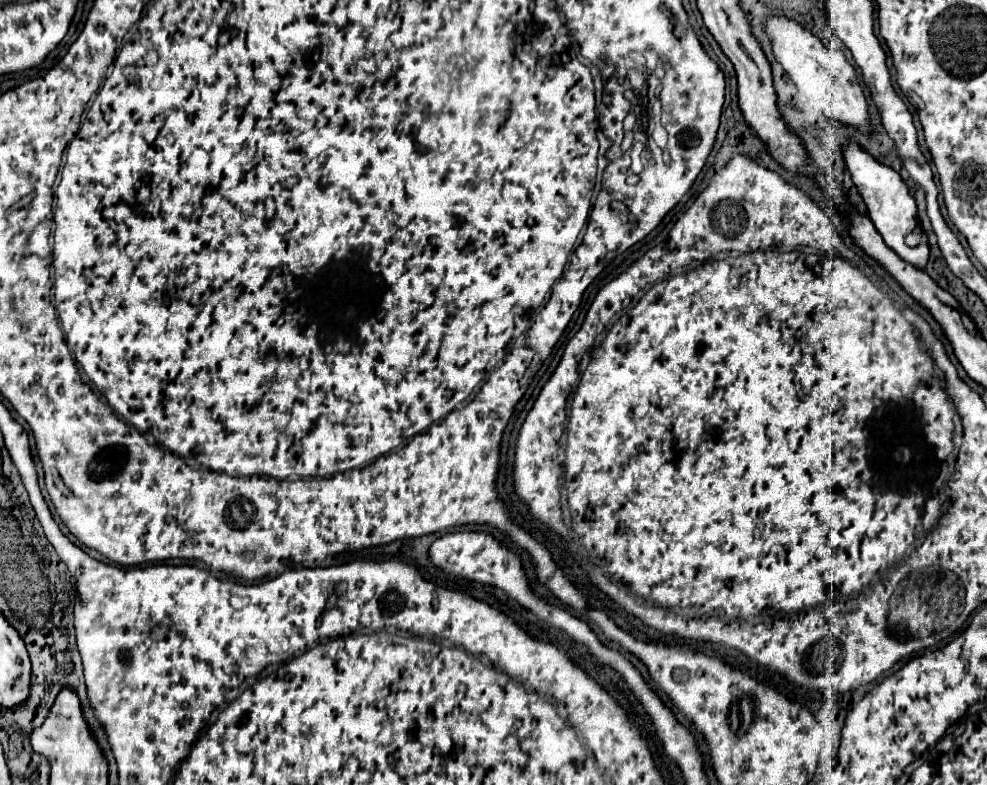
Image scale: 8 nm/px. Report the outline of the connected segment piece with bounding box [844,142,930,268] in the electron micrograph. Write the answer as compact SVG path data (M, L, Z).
M848 142L844 146L844 160L846 160L846 166L852 174L852 180L860 192L860 196L864 198L866 202L866 208L868 208L868 216L872 218L876 230L880 232L880 236L884 238L884 242L902 258L906 260L908 264L916 266L916 268L924 268L926 262L928 262L928 242L922 240L922 244L918 248L908 248L904 244L904 238L918 228L918 216L916 216L916 200L910 196L908 192L908 186L904 184L904 180L900 178L898 172L894 172L892 168L876 162L868 152L864 152L858 144L854 142Z

